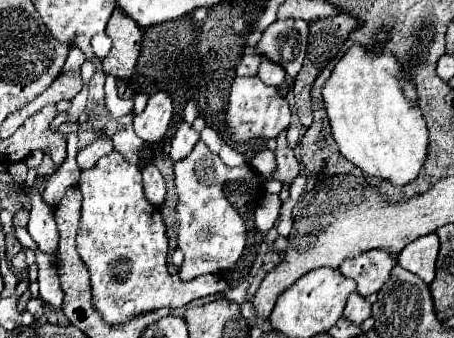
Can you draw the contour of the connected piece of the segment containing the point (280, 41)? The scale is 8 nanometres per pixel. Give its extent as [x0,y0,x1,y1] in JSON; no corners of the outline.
[255,20,309,78]

